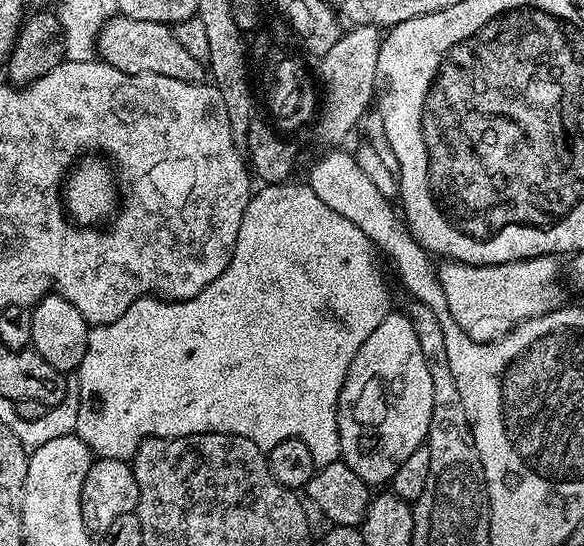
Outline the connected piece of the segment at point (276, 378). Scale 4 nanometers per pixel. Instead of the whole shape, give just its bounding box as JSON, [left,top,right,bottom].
[75,184,385,468]

